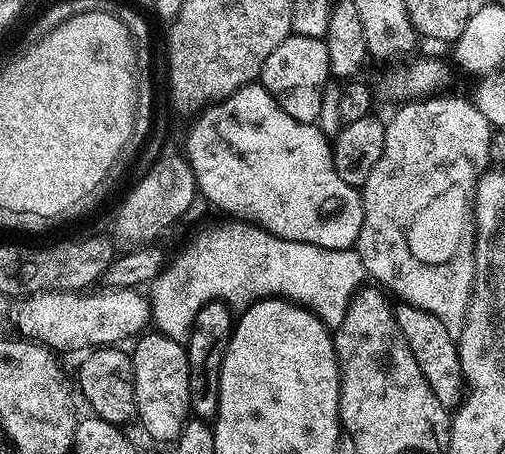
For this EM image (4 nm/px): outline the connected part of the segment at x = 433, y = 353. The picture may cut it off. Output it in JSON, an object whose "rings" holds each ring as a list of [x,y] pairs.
{"rings":[[[402,302],[394,305],[395,321],[405,334],[405,342],[409,342],[409,350],[413,350],[413,358],[417,358],[417,366],[421,366],[421,374],[425,374],[425,382],[429,382],[429,390],[437,394],[437,402],[449,410],[454,410],[465,399],[465,381],[459,365],[459,349],[456,341],[445,330],[441,318],[433,318],[425,310],[412,304]]]}

